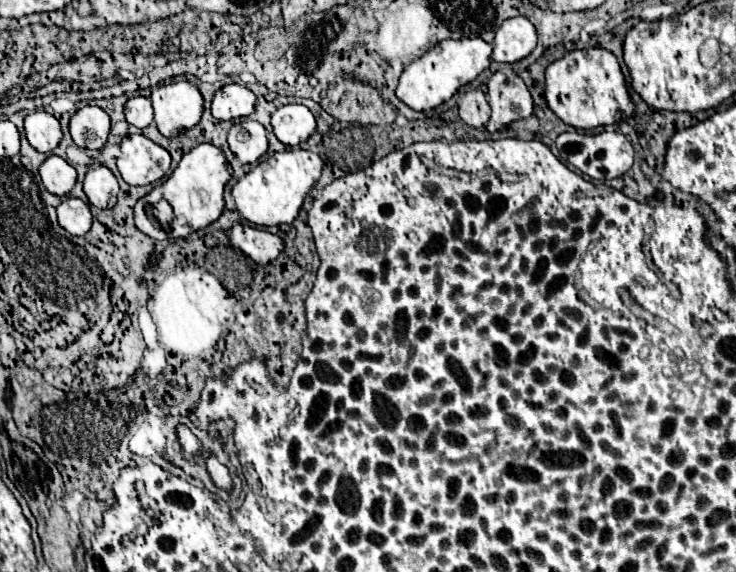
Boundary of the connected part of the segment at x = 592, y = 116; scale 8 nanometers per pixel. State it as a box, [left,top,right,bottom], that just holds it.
[546,48,634,130]

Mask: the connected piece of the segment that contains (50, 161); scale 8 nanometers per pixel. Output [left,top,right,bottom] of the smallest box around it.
[40,156,76,196]

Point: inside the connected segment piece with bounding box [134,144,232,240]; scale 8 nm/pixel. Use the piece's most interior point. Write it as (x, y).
(196, 188)

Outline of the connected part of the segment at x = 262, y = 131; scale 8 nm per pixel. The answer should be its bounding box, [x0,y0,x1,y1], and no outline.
[228,120,268,164]

